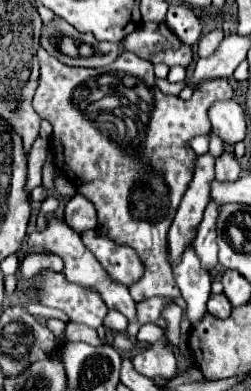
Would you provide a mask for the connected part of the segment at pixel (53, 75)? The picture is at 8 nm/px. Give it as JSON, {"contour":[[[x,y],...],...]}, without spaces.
{"contour":[[[38,49],[38,59],[40,85],[36,89],[32,107],[54,127],[54,133],[50,137],[50,153],[54,155],[56,169],[76,185],[78,193],[82,193],[96,205],[98,229],[110,235],[114,241],[134,247],[146,265],[146,275],[130,287],[132,299],[138,303],[158,295],[180,297],[180,291],[172,277],[166,239],[178,203],[192,179],[196,153],[190,149],[188,141],[196,135],[210,133],[208,109],[216,101],[230,99],[234,95],[232,87],[226,79],[204,81],[194,87],[192,99],[184,101],[174,95],[164,95],[154,83],[152,63],[146,63],[146,59],[138,59],[138,55],[134,53],[122,53],[122,59],[116,59],[116,63],[112,63],[108,69],[70,67],[48,55],[44,49]]]}

